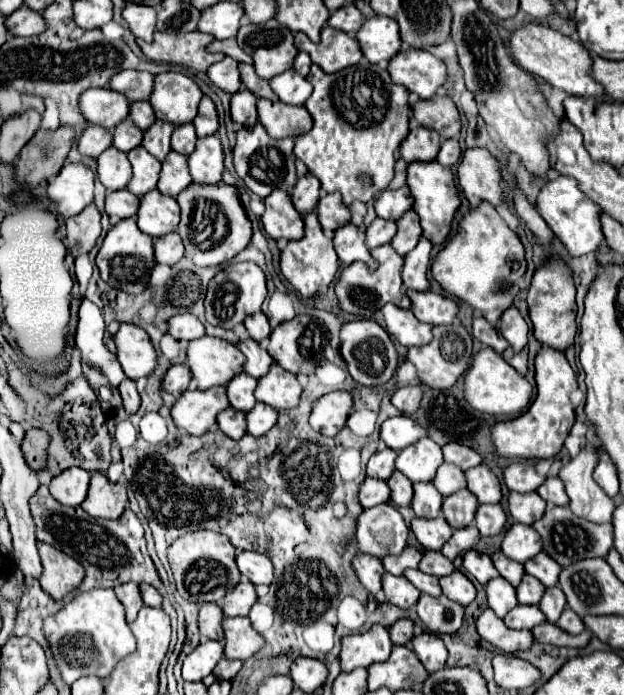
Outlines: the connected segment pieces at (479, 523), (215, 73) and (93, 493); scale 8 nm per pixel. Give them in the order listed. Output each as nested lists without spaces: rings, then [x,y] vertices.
[[[479,505],[475,515],[475,527],[481,535],[499,535],[507,523],[507,515],[501,505]]]
[[[225,57],[219,63],[213,63],[207,69],[207,75],[211,79],[211,83],[215,83],[219,89],[227,91],[227,93],[237,93],[241,87],[241,77],[239,77],[239,69],[237,69],[237,61],[233,57]]]
[[[91,473],[89,495],[81,507],[93,515],[103,519],[121,517],[127,505],[127,487],[121,483],[111,483],[103,473]]]

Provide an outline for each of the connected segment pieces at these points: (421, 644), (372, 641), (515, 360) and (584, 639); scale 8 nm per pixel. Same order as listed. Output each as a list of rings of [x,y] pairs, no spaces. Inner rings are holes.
[[[421,633],[411,643],[413,643],[413,649],[415,649],[419,661],[425,665],[425,669],[429,673],[441,671],[445,667],[445,663],[447,663],[447,649],[445,649],[445,645],[443,645],[439,635],[435,635],[435,633]]]
[[[373,625],[365,633],[353,633],[341,639],[341,669],[353,671],[357,667],[369,667],[371,663],[385,661],[391,653],[389,631],[383,625]]]
[[[511,347],[503,353],[503,357],[505,357],[505,361],[509,363],[509,365],[513,365],[517,371],[521,371],[523,375],[527,373],[527,349],[523,349],[521,353],[515,353],[515,351],[511,351]]]
[[[541,623],[531,633],[533,633],[535,641],[539,641],[539,643],[551,643],[551,645],[559,645],[559,647],[585,647],[593,635],[587,629],[579,635],[571,635],[553,623]]]

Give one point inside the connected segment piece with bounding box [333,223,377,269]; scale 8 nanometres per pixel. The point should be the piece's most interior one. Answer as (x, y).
(349, 241)

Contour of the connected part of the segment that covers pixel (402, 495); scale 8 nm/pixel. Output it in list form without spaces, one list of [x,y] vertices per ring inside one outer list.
[[[395,471],[387,483],[391,487],[391,501],[397,507],[409,507],[411,499],[413,499],[413,483],[399,471]]]

